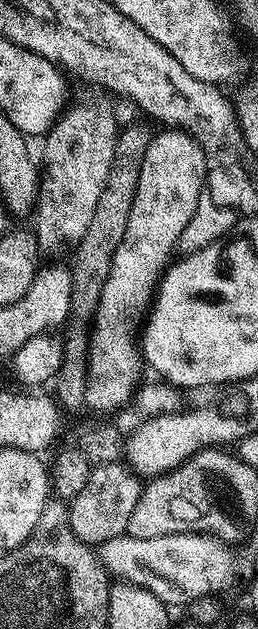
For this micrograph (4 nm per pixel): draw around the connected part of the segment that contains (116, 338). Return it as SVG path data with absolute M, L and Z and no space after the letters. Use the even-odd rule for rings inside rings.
M162 128L154 135L154 139L148 144L148 148L144 152L144 168L140 168L140 184L136 184L136 200L132 200L132 212L128 215L128 232L124 232L124 240L120 240L120 248L116 248L116 256L112 256L112 272L108 272L108 280L104 284L104 292L100 292L100 300L98 308L94 311L92 325L94 325L94 335L91 333L88 338L88 377L86 380L86 406L94 410L118 410L122 405L129 403L134 397L135 390L140 385L140 379L143 377L144 360L140 355L140 346L136 339L140 334L140 327L143 325L144 317L147 315L154 295L158 289L159 282L162 281L163 274L166 273L171 265L172 259L178 250L178 241L180 240L180 232L184 232L188 220L192 220L192 216L196 212L198 202L204 197L204 187L206 184L206 157L200 148L200 144L192 135L187 134L184 130L177 128Z

